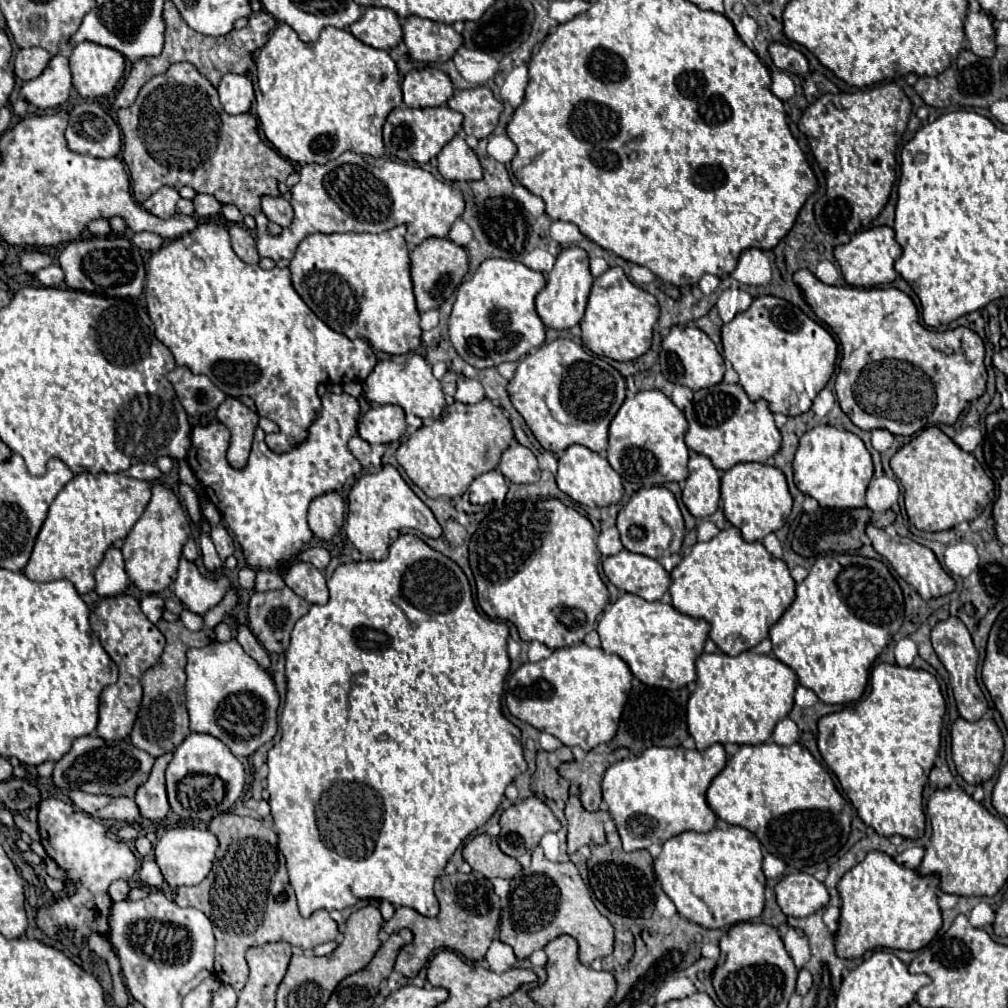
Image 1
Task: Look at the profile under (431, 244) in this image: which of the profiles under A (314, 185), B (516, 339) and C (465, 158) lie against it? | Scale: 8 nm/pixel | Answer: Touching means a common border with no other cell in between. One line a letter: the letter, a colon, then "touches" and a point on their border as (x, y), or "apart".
A: touches (428, 238)
B: touches (460, 283)
C: apart

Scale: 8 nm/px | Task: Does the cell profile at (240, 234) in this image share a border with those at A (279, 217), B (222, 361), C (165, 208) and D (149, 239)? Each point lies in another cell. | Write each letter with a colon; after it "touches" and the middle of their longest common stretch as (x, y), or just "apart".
A: apart
B: touches (236, 253)
C: apart
D: apart

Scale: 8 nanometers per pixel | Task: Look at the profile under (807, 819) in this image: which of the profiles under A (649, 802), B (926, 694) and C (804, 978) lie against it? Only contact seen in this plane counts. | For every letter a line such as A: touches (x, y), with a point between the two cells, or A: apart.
A: touches (708, 787)
B: touches (851, 804)
C: apart

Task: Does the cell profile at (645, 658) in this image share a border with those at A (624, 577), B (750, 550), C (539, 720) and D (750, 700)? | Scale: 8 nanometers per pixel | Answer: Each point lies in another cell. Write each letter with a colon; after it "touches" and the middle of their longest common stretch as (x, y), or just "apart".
A: touches (639, 596)
B: touches (693, 617)
C: touches (620, 658)
D: touches (695, 667)

